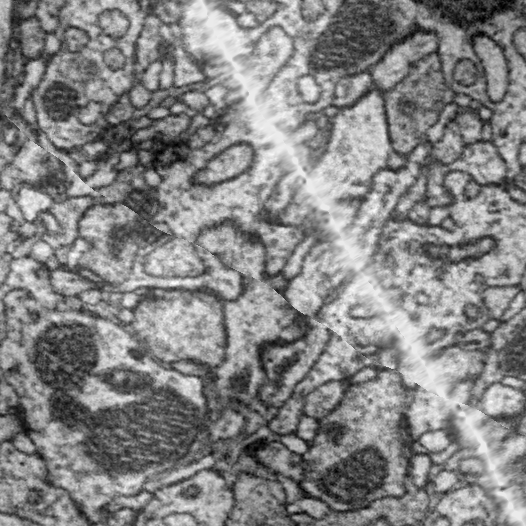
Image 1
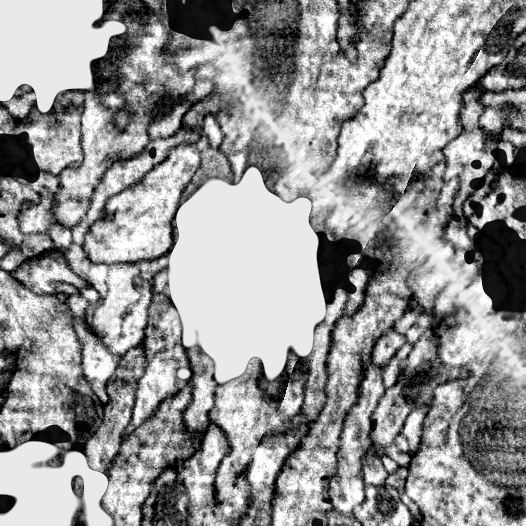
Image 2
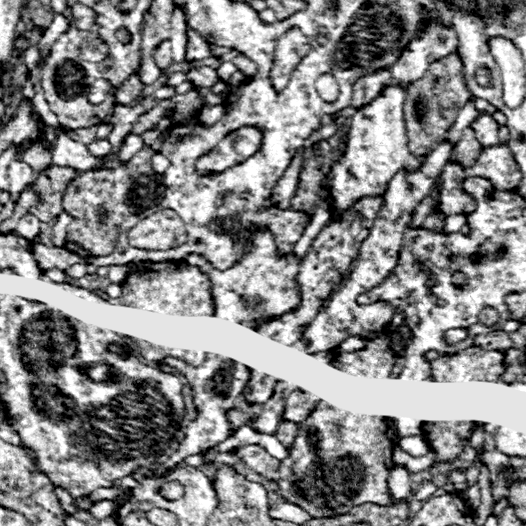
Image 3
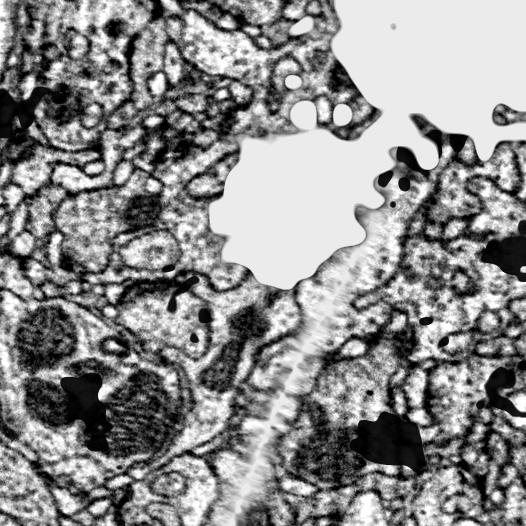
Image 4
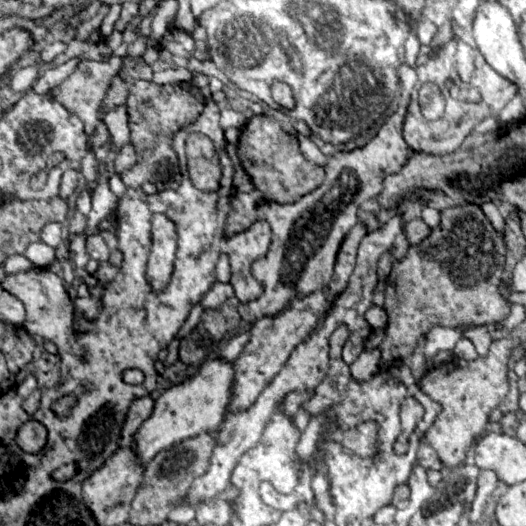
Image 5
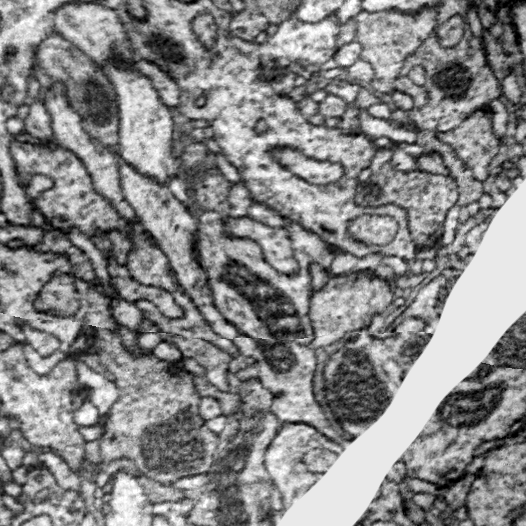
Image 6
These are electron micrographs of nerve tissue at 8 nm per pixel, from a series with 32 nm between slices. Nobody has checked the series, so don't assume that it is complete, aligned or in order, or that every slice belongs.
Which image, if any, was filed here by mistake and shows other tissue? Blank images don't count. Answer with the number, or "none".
2

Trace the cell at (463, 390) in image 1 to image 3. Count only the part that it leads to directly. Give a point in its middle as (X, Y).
(478, 435)

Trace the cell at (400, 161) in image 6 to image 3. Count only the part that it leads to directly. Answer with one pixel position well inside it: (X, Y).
(134, 143)

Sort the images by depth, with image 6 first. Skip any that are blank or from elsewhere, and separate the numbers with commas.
6, 5, 4, 3, 1

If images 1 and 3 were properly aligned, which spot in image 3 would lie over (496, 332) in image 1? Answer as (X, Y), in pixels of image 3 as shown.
(514, 334)

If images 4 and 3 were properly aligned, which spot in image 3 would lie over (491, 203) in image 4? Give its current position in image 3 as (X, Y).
(490, 201)

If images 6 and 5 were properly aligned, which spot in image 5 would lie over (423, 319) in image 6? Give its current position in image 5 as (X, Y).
(267, 78)

